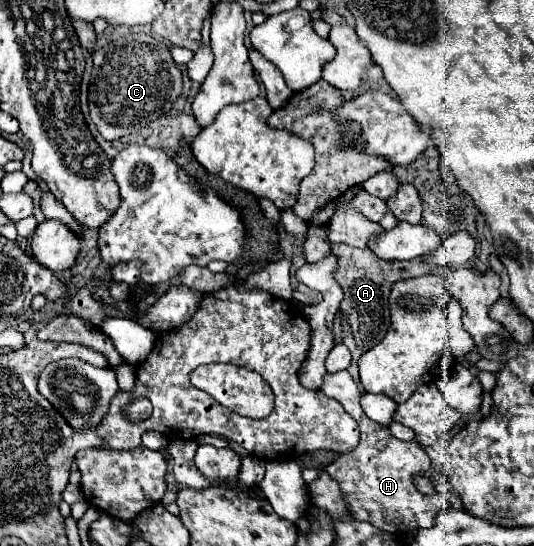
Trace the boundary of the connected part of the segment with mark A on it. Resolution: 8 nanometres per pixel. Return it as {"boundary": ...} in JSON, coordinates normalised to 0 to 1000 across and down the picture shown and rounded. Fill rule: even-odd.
{"boundary":[[[625,447],[622,465],[633,473],[633,491],[629,491],[629,516],[644,531],[644,546],[637,553],[637,568],[652,575],[655,582],[655,601],[659,615],[678,645],[689,645],[697,634],[704,634],[727,608],[730,601],[730,568],[727,568],[727,538],[738,516],[757,509],[775,509],[787,502],[805,498],[801,487],[787,487],[779,495],[775,480],[719,480],[704,473],[689,454],[663,454],[652,447]]]}

